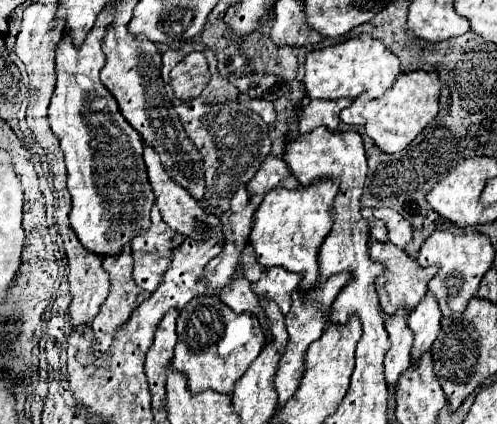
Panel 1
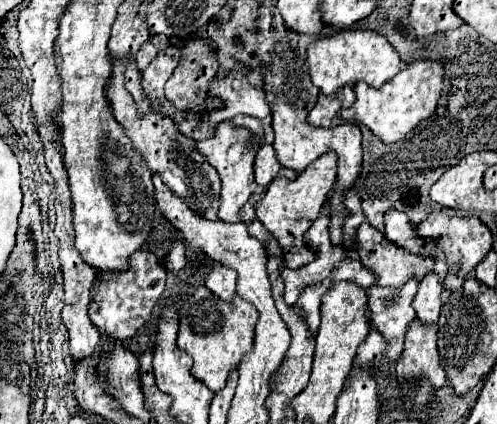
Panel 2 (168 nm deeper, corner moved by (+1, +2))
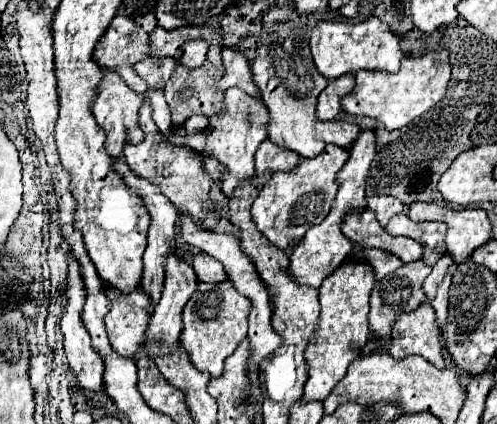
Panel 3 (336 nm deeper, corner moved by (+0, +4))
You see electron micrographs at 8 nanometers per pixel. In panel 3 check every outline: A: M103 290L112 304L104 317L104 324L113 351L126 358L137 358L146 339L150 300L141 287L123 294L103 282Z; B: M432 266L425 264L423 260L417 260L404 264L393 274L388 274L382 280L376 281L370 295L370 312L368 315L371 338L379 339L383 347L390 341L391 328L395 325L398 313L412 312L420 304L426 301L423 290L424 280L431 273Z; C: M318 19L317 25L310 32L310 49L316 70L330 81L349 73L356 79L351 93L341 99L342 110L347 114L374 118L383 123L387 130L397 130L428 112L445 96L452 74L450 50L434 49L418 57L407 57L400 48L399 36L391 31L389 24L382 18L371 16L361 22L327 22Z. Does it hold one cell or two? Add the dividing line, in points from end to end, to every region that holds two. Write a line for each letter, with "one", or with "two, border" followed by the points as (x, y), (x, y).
A: one
B: one
C: two, border (406, 57), (400, 62), (398, 70), (395, 72), (381, 69), (359, 69), (354, 74)

